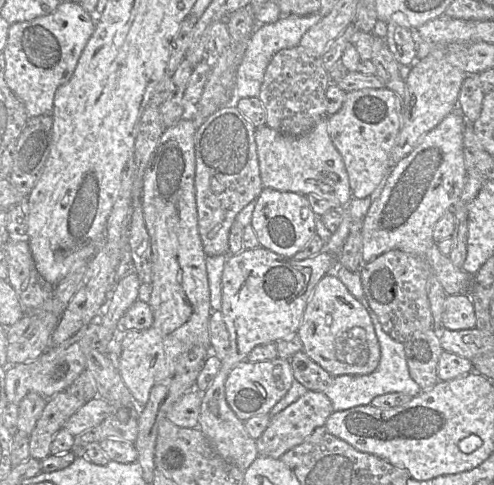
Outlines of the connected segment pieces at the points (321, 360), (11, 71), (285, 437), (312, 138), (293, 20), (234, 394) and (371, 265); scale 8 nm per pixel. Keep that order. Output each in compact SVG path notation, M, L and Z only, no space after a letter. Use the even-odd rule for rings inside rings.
M328 272L315 286L297 335L302 342L302 350L333 377L367 375L379 365L380 346L372 320L334 272Z
M61 2L49 15L10 25L3 50L5 81L23 102L29 117L52 114L55 93L72 77L94 30L92 15L75 2Z
M308 390L284 410L272 415L269 425L262 435L256 439L259 455L280 458L288 450L303 443L316 428L325 426L333 411L331 400L324 392Z
M328 117L302 136L286 135L267 125L256 128L255 143L264 187L303 195L313 194L329 200L333 209L345 208L350 202L352 194L348 174L328 133Z
M318 12L305 16L289 15L287 17L280 17L274 23L258 25L248 40L242 61L237 68L234 97L236 99L258 97L266 68L274 54L282 49L288 49L299 45L302 36L313 25L318 23L321 17L322 16L320 16Z
M275 358L273 360L238 363L229 373L225 382L227 403L236 416L243 422L261 414L269 414L274 405L285 396L294 381L290 360Z
M393 249L363 264L358 273L369 306L377 315L385 333L391 338L404 343L415 332L433 327L427 295L427 279L431 272L426 260Z

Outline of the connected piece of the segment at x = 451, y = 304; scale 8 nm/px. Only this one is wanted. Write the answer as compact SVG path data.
M468 294L448 295L441 315L441 326L453 331L476 327L474 305Z

